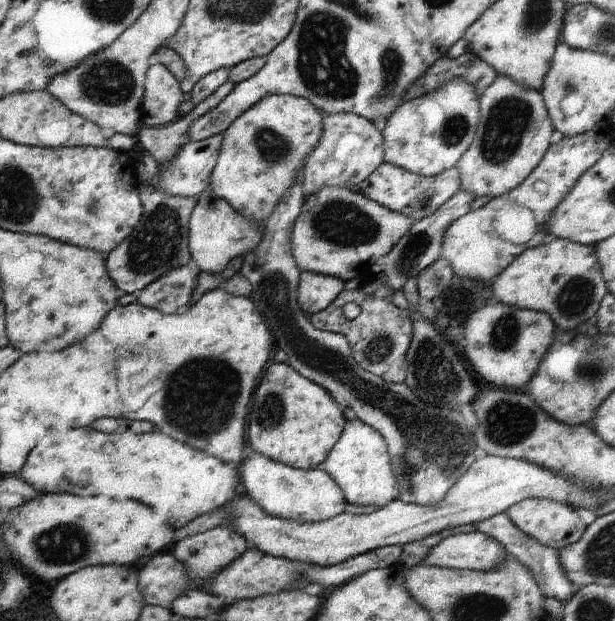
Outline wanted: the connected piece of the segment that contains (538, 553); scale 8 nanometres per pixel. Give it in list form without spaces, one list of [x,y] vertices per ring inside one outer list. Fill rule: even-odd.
[[[506,513],[495,514],[492,518],[482,520],[482,522],[476,522],[473,524],[474,528],[478,528],[478,531],[487,534],[497,540],[506,548],[511,557],[516,558],[518,562],[522,562],[534,576],[534,580],[538,582],[538,588],[542,590],[542,594],[545,597],[555,598],[563,605],[572,598],[575,593],[574,584],[566,578],[562,566],[560,566],[560,552],[540,544],[535,538],[528,536],[525,532],[522,532],[511,520]]]

